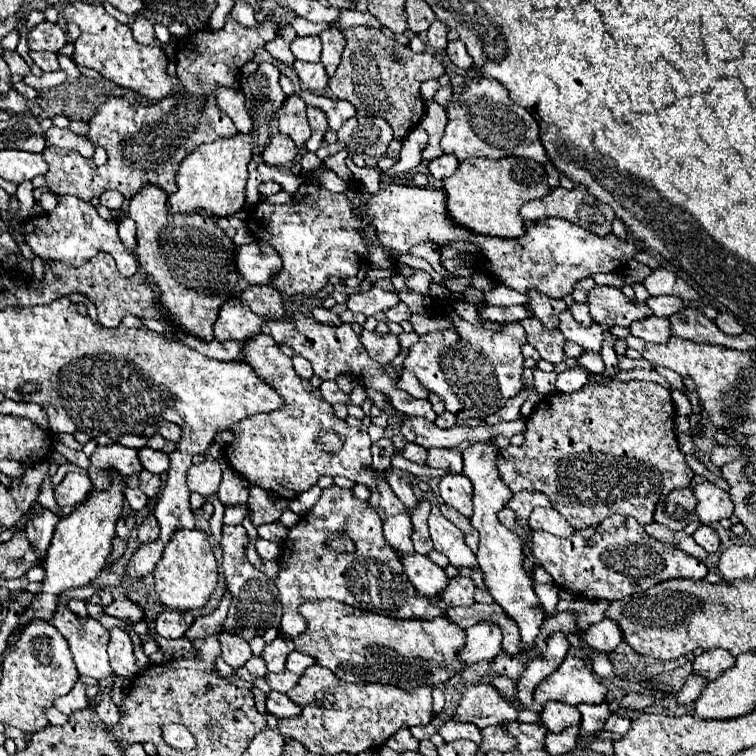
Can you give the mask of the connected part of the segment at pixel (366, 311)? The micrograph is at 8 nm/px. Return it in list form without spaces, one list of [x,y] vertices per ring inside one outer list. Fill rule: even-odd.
[[[372,286],[368,292],[358,292],[358,294],[350,294],[348,296],[348,310],[352,310],[354,314],[364,314],[364,316],[372,316],[376,312],[388,310],[392,306],[396,306],[400,302],[396,292],[386,292],[378,286]]]

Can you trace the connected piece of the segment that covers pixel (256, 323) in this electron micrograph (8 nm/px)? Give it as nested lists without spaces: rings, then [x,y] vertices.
[[[222,306],[218,312],[218,320],[214,324],[214,336],[220,342],[226,340],[248,340],[260,334],[264,318],[254,314],[244,306]]]

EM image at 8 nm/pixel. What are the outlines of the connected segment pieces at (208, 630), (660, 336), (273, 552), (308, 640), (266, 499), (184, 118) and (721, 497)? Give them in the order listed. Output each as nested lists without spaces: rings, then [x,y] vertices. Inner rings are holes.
[[[227,589],[226,593],[221,598],[219,607],[210,615],[196,618],[192,626],[186,631],[185,636],[194,640],[218,635],[221,632],[222,624],[227,618],[231,600],[232,595]]]
[[[648,316],[644,320],[636,320],[636,322],[632,322],[632,326],[628,330],[630,330],[632,336],[642,338],[646,342],[654,342],[654,344],[664,344],[670,338],[668,320],[656,318],[656,316]]]
[[[259,539],[256,550],[260,558],[264,560],[278,560],[280,558],[280,546],[270,540]]]
[[[336,600],[324,602],[304,602],[300,614],[308,622],[308,630],[300,638],[292,638],[300,652],[310,654],[316,662],[332,670],[338,678],[346,682],[380,682],[394,684],[398,688],[416,688],[416,686],[442,686],[454,674],[462,672],[466,664],[460,660],[460,646],[464,646],[466,632],[452,624],[448,616],[438,616],[430,620],[396,620],[340,604]]]
[[[248,482],[248,488],[250,488],[248,508],[252,510],[252,524],[256,528],[262,524],[268,524],[268,522],[276,522],[280,518],[280,514],[287,509],[288,500],[280,498],[274,502],[262,488],[258,488],[252,482]]]
[[[232,16],[226,18],[226,26],[218,32],[212,30],[202,30],[196,34],[188,34],[178,40],[176,50],[178,50],[178,76],[180,76],[180,90],[156,104],[142,106],[134,98],[108,98],[106,104],[98,110],[98,114],[88,122],[88,134],[86,138],[94,142],[94,146],[102,146],[108,154],[108,162],[104,166],[96,166],[92,158],[84,158],[74,150],[56,150],[56,148],[46,148],[42,152],[44,160],[48,162],[48,172],[44,176],[36,176],[32,180],[34,188],[50,188],[56,196],[72,194],[80,200],[90,202],[92,198],[98,198],[106,190],[118,190],[124,198],[132,198],[136,192],[140,192],[146,184],[156,184],[164,192],[172,194],[176,192],[176,172],[178,164],[192,154],[200,144],[214,142],[220,138],[232,138],[236,134],[234,122],[216,106],[214,98],[214,86],[230,86],[230,88],[240,88],[240,68],[254,58],[256,48],[266,44],[276,36],[278,26],[268,20],[268,22],[258,22],[254,28],[244,28],[240,26]]]
[[[704,482],[704,484],[698,484],[694,488],[694,494],[698,498],[696,516],[698,516],[700,524],[714,526],[722,518],[730,518],[732,516],[732,508],[734,506],[732,506],[732,500],[730,500],[726,490],[714,486],[712,482]]]

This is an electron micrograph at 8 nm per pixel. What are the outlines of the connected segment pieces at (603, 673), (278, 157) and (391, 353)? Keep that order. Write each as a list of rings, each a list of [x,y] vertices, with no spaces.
[[[589,648],[593,660],[593,671],[601,678],[612,678],[615,672],[612,663],[605,653],[597,652]]]
[[[274,134],[270,138],[270,144],[262,152],[262,160],[272,166],[284,166],[292,162],[296,154],[298,154],[298,148],[286,134]]]
[[[362,330],[362,344],[366,346],[368,354],[372,360],[378,360],[382,366],[394,360],[394,356],[400,352],[400,342],[398,336],[388,332],[380,334],[376,330]]]

